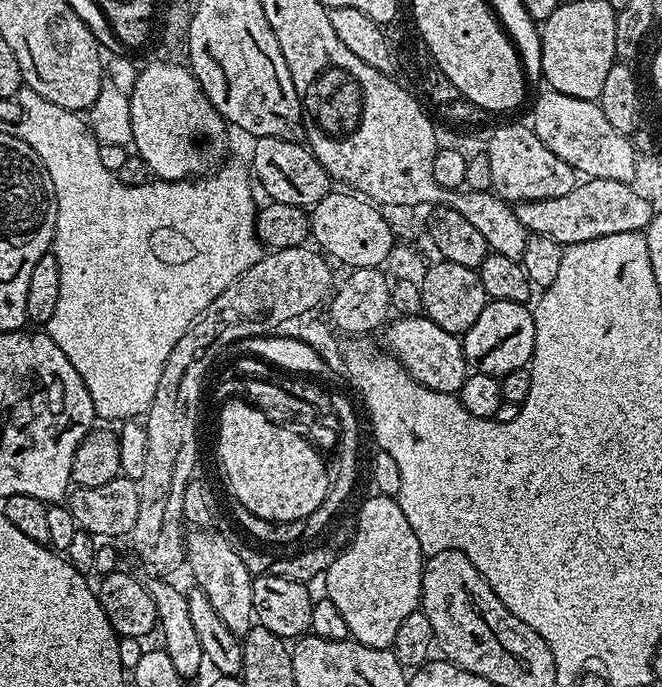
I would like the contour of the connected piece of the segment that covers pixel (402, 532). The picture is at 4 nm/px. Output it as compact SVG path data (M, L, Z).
M372 494L360 508L356 537L329 566L322 580L328 587L326 599L338 606L351 639L368 648L393 647L402 622L420 608L420 575L425 559L406 514L402 514L399 499Z

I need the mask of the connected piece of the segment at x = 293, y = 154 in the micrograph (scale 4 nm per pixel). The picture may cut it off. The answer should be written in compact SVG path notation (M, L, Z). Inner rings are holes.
M262 137L252 145L250 168L254 173L255 183L264 187L269 201L308 210L322 198L326 198L328 192L333 191L332 177L303 143L282 137Z

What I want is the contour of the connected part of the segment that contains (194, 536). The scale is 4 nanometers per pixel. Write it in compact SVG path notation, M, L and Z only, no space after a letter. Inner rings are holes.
M192 530L186 536L186 568L196 579L195 587L218 610L218 618L235 636L244 637L254 623L253 573L248 573L244 560L232 549L232 544L216 530Z

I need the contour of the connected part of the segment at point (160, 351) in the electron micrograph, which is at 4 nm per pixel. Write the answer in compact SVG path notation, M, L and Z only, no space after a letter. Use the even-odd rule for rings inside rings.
M25 86L21 87L18 93L19 100L20 128L18 128L18 135L28 143L30 150L34 150L34 154L38 154L38 158L50 174L50 182L54 186L56 195L54 255L60 267L58 270L58 302L54 305L54 314L48 319L46 331L49 338L58 346L58 350L62 350L62 354L66 354L66 358L70 358L70 366L74 366L74 370L78 370L82 382L86 382L86 390L90 390L94 410L101 421L128 422L133 418L143 417L154 402L154 390L158 390L158 378L162 378L166 358L170 358L170 350L174 350L178 338L182 338L182 334L186 334L186 330L204 313L206 306L210 306L210 302L214 302L214 298L218 298L218 294L222 294L222 290L226 290L226 286L233 284L251 264L257 264L260 261L262 245L260 239L256 237L258 203L256 204L255 198L252 197L253 185L250 183L249 169L245 165L244 169L240 164L224 162L215 170L191 180L153 179L142 186L126 186L117 178L115 172L106 170L106 166L102 166L102 158L98 158L100 144L86 123L85 117L79 111L56 106Z

